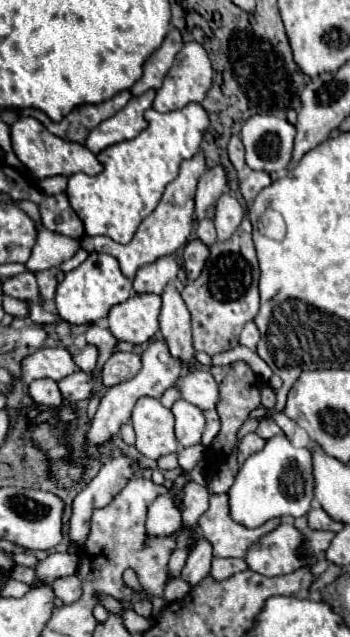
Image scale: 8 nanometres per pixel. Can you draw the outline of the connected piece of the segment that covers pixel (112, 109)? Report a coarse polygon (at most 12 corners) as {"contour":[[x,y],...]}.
{"contour":[[130,91],[76,107],[60,123],[38,109],[26,115],[66,141],[84,143],[90,129],[128,103]]}

